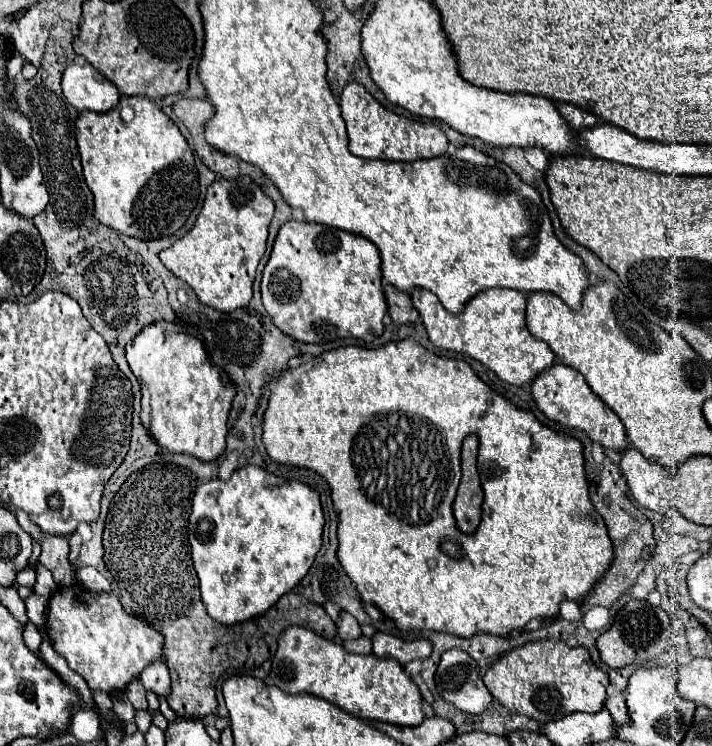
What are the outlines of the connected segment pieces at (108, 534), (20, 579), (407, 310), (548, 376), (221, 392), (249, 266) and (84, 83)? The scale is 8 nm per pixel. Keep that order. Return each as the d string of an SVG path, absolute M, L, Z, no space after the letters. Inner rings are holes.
M149 464L137 472L133 472L119 492L113 496L109 514L103 530L103 546L105 546L105 562L111 566L111 574L115 576L121 590L121 604L127 614L133 614L145 622L149 622L155 630L165 636L165 658L171 674L171 696L167 698L171 710L183 718L207 718L217 712L217 696L215 682L229 668L259 668L265 660L269 660L277 650L279 634L289 626L309 628L323 638L333 640L337 636L337 626L329 618L323 606L309 602L299 592L287 592L281 600L269 608L263 616L251 618L247 622L237 622L233 626L221 626L213 622L207 614L201 594L199 580L195 576L191 546L187 540L187 524L191 512L191 498L197 488L197 478L191 470L177 464Z
M31 564L31 566L27 566L27 568L23 568L19 574L17 574L17 578L15 578L15 582L19 584L19 586L33 586L35 584L35 578L37 578L37 568L35 568L35 564Z
M387 284L385 298L387 298L387 306L389 306L389 316L395 324L409 324L409 322L415 322L419 318L419 312L411 302L409 292L397 290L395 286Z
M555 362L553 368L541 372L535 380L533 380L533 398L537 402L537 408L551 420L561 422L565 426L571 428L579 428L583 432L587 432L587 436L601 444L605 450L615 450L615 452L623 452L627 450L629 442L627 442L627 434L623 428L623 422L617 418L617 414L603 404L601 398L595 396L595 392L589 388L589 384L583 380L581 372L577 372L571 366L563 366L561 362Z
M155 322L145 326L127 344L125 352L129 368L141 384L141 422L147 428L149 436L167 452L191 454L207 462L217 460L225 452L227 416L235 398L235 388L229 382L227 374L209 360L203 342L195 332L197 330L185 322Z
M251 178L215 180L207 190L195 226L173 246L163 250L159 258L167 270L193 288L201 304L219 312L233 312L247 306L253 296L255 270L265 254L273 210L273 200Z
M73 62L63 74L63 96L79 112L109 112L119 102L117 86L89 62Z

